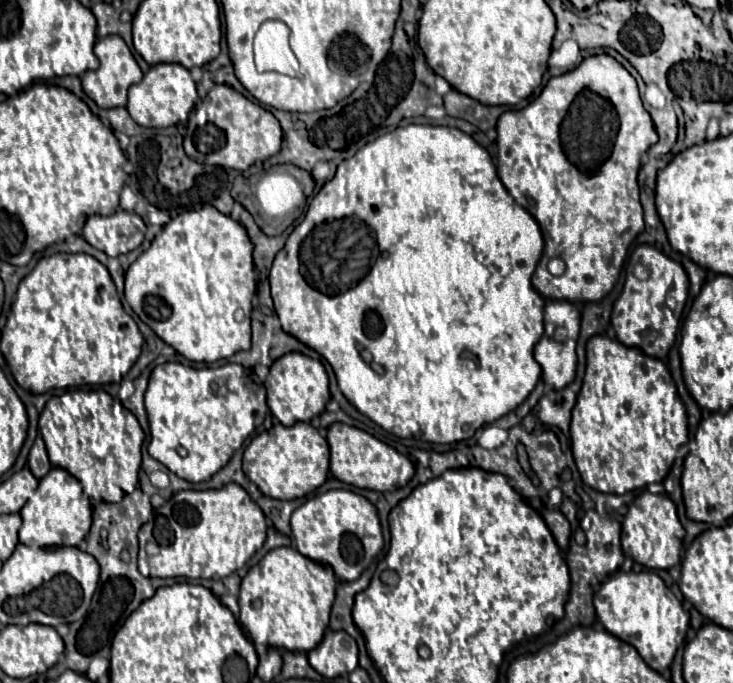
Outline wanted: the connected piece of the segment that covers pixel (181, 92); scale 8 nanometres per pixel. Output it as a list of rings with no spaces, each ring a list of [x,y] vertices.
[[[155,64],[139,84],[133,84],[129,88],[127,110],[131,118],[141,126],[167,128],[167,126],[185,122],[197,98],[199,96],[195,90],[195,82],[187,68],[183,68],[181,64]]]

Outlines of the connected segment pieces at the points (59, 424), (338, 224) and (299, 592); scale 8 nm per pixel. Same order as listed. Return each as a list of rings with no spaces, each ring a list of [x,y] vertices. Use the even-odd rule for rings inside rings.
[[[65,390],[53,396],[39,418],[49,460],[71,472],[93,502],[119,502],[137,486],[143,430],[137,418],[105,390]]]
[[[407,124],[407,126],[395,128],[393,132],[387,132],[387,134],[379,136],[377,140],[367,143],[355,156],[351,156],[351,158],[347,158],[347,160],[343,160],[343,162],[339,164],[339,168],[337,168],[333,180],[329,180],[329,182],[319,190],[319,194],[311,200],[311,204],[307,207],[304,219],[293,230],[291,240],[293,240],[293,244],[287,244],[287,246],[277,254],[277,258],[275,258],[275,262],[273,262],[271,266],[271,274],[269,274],[274,312],[277,312],[277,316],[279,316],[279,320],[281,320],[281,326],[283,326],[283,330],[285,330],[287,334],[295,336],[297,340],[301,340],[303,344],[307,344],[309,348],[313,348],[315,352],[319,352],[319,354],[323,356],[323,359],[331,364],[331,368],[335,370],[335,376],[337,376],[339,388],[341,388],[341,392],[345,394],[345,398],[347,398],[361,414],[365,414],[365,416],[371,418],[375,424],[379,424],[383,430],[395,434],[395,436],[401,436],[401,438],[411,438],[411,436],[417,436],[417,434],[419,434],[421,440],[435,442],[435,444],[449,444],[449,442],[457,442],[457,440],[467,440],[467,438],[471,438],[471,436],[475,434],[475,430],[481,428],[483,424],[491,424],[491,422],[495,422],[497,418],[505,416],[507,412],[515,410],[515,408],[531,394],[531,390],[533,390],[535,384],[539,382],[539,378],[541,378],[541,366],[539,366],[537,360],[533,358],[533,346],[537,344],[537,340],[541,338],[541,332],[543,332],[543,308],[545,308],[545,300],[543,300],[541,294],[535,292],[535,288],[531,286],[531,276],[533,276],[535,266],[537,266],[537,262],[541,260],[541,254],[543,254],[543,236],[541,236],[541,230],[539,230],[539,224],[535,222],[535,218],[533,218],[527,210],[523,210],[519,204],[515,204],[515,200],[509,196],[509,192],[507,192],[505,186],[501,184],[501,180],[499,180],[499,176],[497,176],[497,170],[495,170],[495,164],[493,164],[489,152],[487,152],[483,146],[479,146],[469,134],[465,134],[465,132],[457,130],[457,128],[447,128],[447,126]],[[333,220],[335,220],[333,226],[321,226],[319,230],[313,230],[315,227],[323,223],[332,222]]]
[[[273,548],[241,582],[239,622],[255,642],[279,650],[309,652],[319,644],[329,626],[335,586],[337,578],[331,566],[319,564],[293,548]]]

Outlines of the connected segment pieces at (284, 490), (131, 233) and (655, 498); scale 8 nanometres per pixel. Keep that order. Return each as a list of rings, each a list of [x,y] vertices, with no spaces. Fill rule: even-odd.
[[[307,422],[293,424],[291,428],[275,424],[271,430],[261,432],[251,440],[243,454],[243,472],[259,490],[269,498],[293,500],[317,490],[329,472],[329,446],[327,440]]]
[[[117,210],[111,216],[89,216],[83,238],[107,256],[119,256],[135,250],[145,238],[145,222],[137,214]]]
[[[641,492],[633,500],[633,504],[629,506],[629,510],[623,518],[623,534],[621,534],[623,550],[635,562],[639,562],[647,568],[667,570],[667,568],[679,564],[681,548],[683,548],[683,536],[685,536],[685,530],[677,518],[677,508],[667,494]]]

